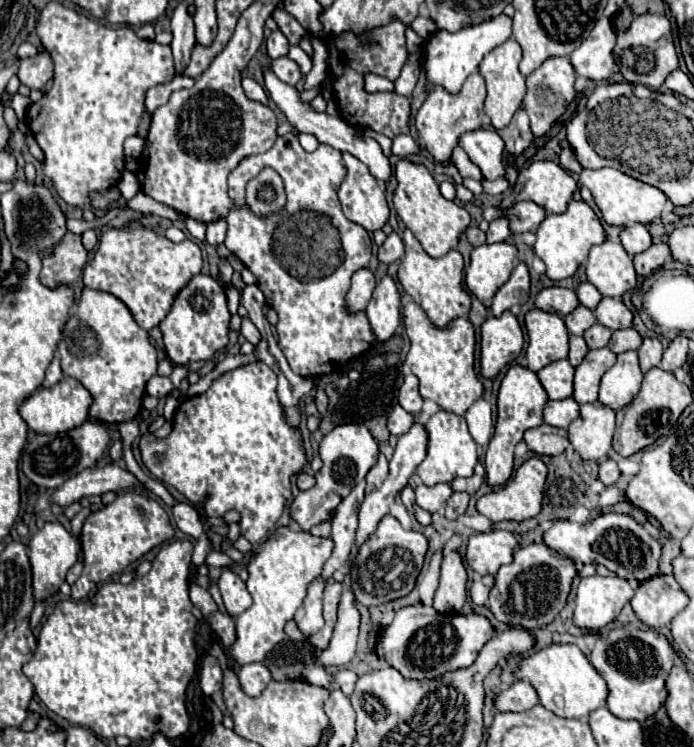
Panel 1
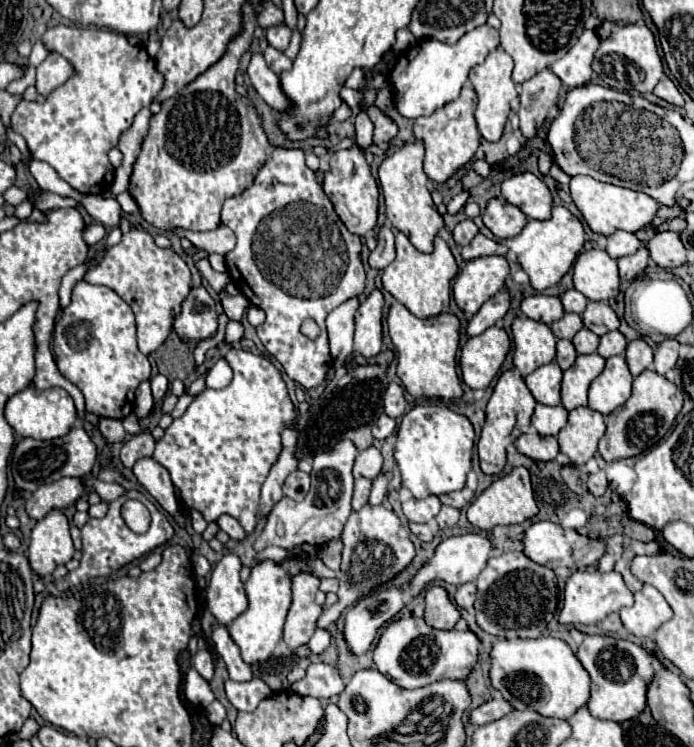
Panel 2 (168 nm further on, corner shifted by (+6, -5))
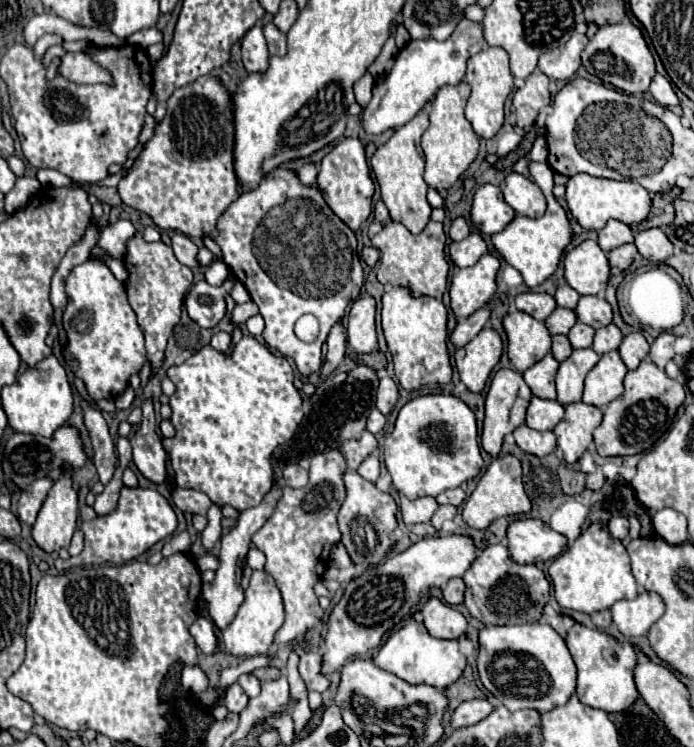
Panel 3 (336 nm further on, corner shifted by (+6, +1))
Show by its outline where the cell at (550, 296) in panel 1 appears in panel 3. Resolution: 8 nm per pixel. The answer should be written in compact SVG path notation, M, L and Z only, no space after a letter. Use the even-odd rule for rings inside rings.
M523 292L515 298L515 306L517 310L533 316L535 320L545 320L555 308L555 298L549 294L537 294L537 292Z

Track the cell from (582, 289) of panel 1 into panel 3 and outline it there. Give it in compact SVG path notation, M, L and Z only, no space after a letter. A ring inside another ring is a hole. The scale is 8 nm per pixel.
M567 284L559 286L553 298L555 298L555 302L557 302L559 306L563 306L563 308L571 308L571 310L573 310L573 308L577 306L577 302L579 302L579 294L577 294L571 286L567 286Z

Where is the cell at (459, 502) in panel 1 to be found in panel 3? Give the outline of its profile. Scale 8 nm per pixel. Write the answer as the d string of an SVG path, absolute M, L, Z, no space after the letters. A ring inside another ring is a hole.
M439 506L439 510L433 514L433 518L431 518L431 524L437 528L437 530L441 530L441 524L445 522L445 520L451 520L451 518L455 518L455 514L457 514L457 508L455 506Z

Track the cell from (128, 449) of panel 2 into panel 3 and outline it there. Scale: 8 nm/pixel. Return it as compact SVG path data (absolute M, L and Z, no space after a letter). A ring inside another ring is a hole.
M119 438L117 454L119 454L119 472L123 472L123 468L129 466L129 462L131 462L131 444L127 438Z

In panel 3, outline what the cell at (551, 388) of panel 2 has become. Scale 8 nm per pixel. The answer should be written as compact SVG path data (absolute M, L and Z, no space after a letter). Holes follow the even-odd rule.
M547 354L543 360L539 360L535 366L531 366L523 378L527 382L527 386L531 388L533 396L537 398L547 398L547 400L553 400L557 394L555 394L555 374L557 374L557 368L559 368L559 362Z

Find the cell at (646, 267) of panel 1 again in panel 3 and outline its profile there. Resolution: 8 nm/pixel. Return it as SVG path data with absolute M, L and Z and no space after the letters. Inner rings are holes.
M623 244L615 250L609 252L609 266L611 266L611 274L621 274L623 270L629 268L629 264L633 262L637 254L637 248L633 244Z

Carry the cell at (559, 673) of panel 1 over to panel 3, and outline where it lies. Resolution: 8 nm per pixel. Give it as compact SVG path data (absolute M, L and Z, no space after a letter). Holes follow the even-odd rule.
M547 624L481 626L477 670L483 686L509 710L533 708L539 712L563 706L575 692L577 668L565 640Z

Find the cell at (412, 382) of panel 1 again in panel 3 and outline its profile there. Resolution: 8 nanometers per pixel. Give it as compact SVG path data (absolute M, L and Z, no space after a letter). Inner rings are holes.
M383 376L377 388L377 410L387 416L395 408L395 404L397 404L397 384L389 376Z

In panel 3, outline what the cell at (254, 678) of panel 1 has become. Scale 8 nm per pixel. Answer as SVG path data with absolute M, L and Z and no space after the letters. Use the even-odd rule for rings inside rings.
M235 682L235 684L231 684L231 686L227 688L221 704L225 704L225 708L227 708L229 712L243 712L243 710L247 708L247 702L249 702L249 698L247 698L245 692L241 690L241 686Z

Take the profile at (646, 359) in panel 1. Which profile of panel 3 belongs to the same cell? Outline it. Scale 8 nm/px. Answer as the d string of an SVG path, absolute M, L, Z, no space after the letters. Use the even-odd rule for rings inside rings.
M633 332L623 338L623 342L619 346L619 354L621 354L621 360L625 362L625 366L629 370L635 370L639 366L639 362L649 354L649 344L641 332Z

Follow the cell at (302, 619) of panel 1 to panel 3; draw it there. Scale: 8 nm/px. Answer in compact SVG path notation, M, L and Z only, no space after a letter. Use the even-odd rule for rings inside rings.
M329 450L313 456L309 468L307 490L293 490L289 486L281 488L281 498L271 514L271 518L255 532L253 544L267 556L265 572L273 576L285 606L285 622L275 634L275 644L289 644L295 638L309 632L323 616L317 602L313 586L321 580L329 564L329 552L333 544L341 540L337 528L337 512L345 500L343 472L347 470L345 458L339 450Z

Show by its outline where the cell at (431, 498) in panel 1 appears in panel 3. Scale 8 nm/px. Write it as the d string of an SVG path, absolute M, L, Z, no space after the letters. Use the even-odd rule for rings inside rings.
M401 496L401 504L399 504L399 512L401 512L405 526L413 526L417 522L429 522L437 508L439 508L437 500L429 498L429 496L417 498L417 500L409 500L409 498Z

